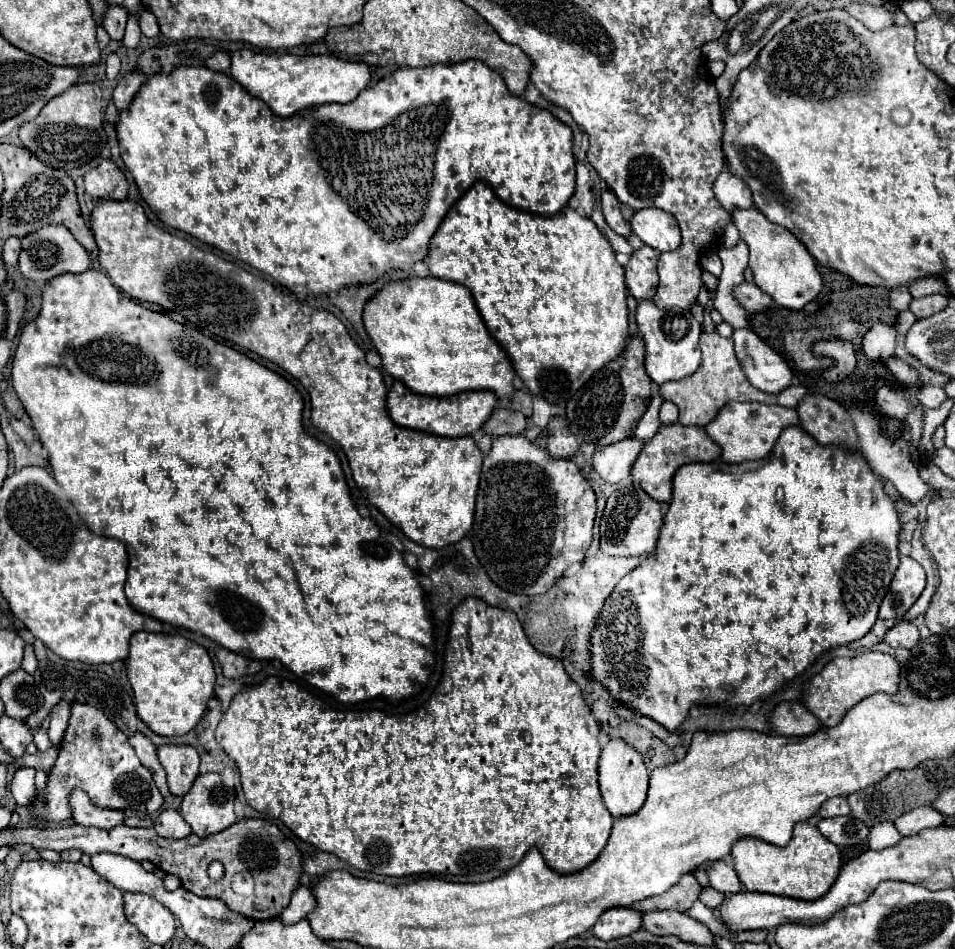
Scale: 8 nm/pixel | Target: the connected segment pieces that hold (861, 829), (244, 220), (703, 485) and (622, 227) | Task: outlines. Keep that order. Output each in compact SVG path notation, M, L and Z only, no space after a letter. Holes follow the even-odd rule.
M851 815L819 819L817 829L835 845L857 845L869 837L869 829Z
M477 59L455 65L437 63L431 67L397 67L377 85L365 87L351 103L321 105L315 107L313 117L311 109L305 109L285 119L277 117L263 101L251 97L235 79L225 73L217 73L207 67L177 67L171 75L153 75L145 85L141 85L129 109L119 113L117 139L125 167L133 175L141 197L167 227L189 233L199 241L213 245L263 273L269 273L277 283L291 289L301 301L307 295L333 293L349 285L369 285L393 269L407 271L417 261L423 261L429 251L429 239L431 235L435 235L451 205L457 203L457 199L463 197L463 193L477 181L485 181L495 191L495 195L503 199L503 203L511 203L517 209L543 217L559 213L569 203L575 191L575 157L571 129L555 119L549 111L511 95L503 77Z
M787 427L775 443L771 455L759 461L745 461L739 465L729 465L723 461L683 465L673 479L673 499L669 503L655 553L647 557L639 567L635 567L635 571L627 573L615 585L615 591L607 597L607 603L603 603L599 623L595 625L595 631L591 631L589 677L601 683L617 703L633 709L637 715L653 719L667 731L677 731L677 727L687 719L693 705L727 705L727 709L735 711L741 705L751 705L757 699L767 699L779 687L783 687L785 681L801 675L823 651L861 639L873 627L873 623L877 621L879 605L899 565L899 531L901 523L895 505L887 497L883 483L871 471L863 455L847 453L845 449L831 445L819 445L801 427ZM779 487L785 495L785 507L779 507L775 497Z
M605 191L605 193L601 195L601 203L603 203L603 215L605 215L607 225L609 225L615 233L619 233L621 237L629 239L629 237L631 237L631 229L629 229L627 221L623 219L623 215L621 215L621 211L619 211L619 201L617 201L617 197L613 195L613 191Z

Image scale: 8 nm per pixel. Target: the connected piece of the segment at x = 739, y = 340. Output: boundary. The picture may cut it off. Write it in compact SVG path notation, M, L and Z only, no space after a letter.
M735 329L733 339L737 357L753 387L775 395L793 383L791 367L753 329Z

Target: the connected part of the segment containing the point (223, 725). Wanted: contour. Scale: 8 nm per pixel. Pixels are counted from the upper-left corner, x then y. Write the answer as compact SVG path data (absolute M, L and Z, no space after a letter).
M467 597L451 617L449 643L445 651L445 673L431 697L431 705L423 705L421 709L409 715L385 715L381 711L367 711L357 715L357 711L335 711L323 699L311 695L297 683L269 677L261 685L245 687L239 691L227 713L223 715L217 727L217 741L225 749L229 757L235 759L237 769L241 773L241 787L247 803L263 813L283 821L299 839L315 845L319 851L327 851L337 855L339 859L351 863L353 867L369 873L403 877L403 875L471 875L483 871L507 871L515 867L527 849L537 847L545 859L545 863L561 873L577 873L585 869L589 863L599 857L603 847L607 845L609 831L613 825L613 817L601 801L599 783L597 783L597 761L601 755L599 745L599 727L585 705L579 687L569 681L563 663L559 659L551 659L541 655L531 647L523 627L511 611L503 611L499 607L489 607L477 597Z

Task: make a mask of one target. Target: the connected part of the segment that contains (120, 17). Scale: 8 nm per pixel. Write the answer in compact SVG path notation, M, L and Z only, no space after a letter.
M109 5L109 11L107 11L105 21L103 21L103 29L109 33L109 37L113 41L121 41L123 39L125 23L127 23L127 11L123 7L111 7Z

